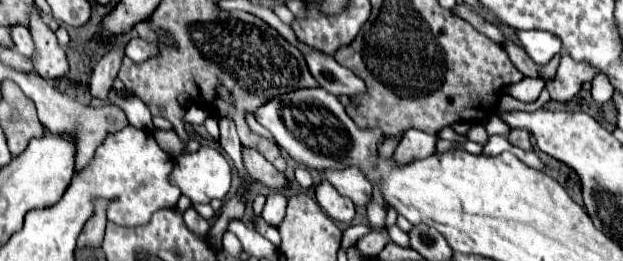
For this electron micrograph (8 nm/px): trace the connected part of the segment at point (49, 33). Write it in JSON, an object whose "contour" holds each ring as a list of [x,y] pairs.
{"contour":[[[31,16],[31,34],[35,40],[33,66],[43,80],[59,80],[69,74],[69,64],[65,48],[59,46],[55,32],[41,20],[41,16]]]}

